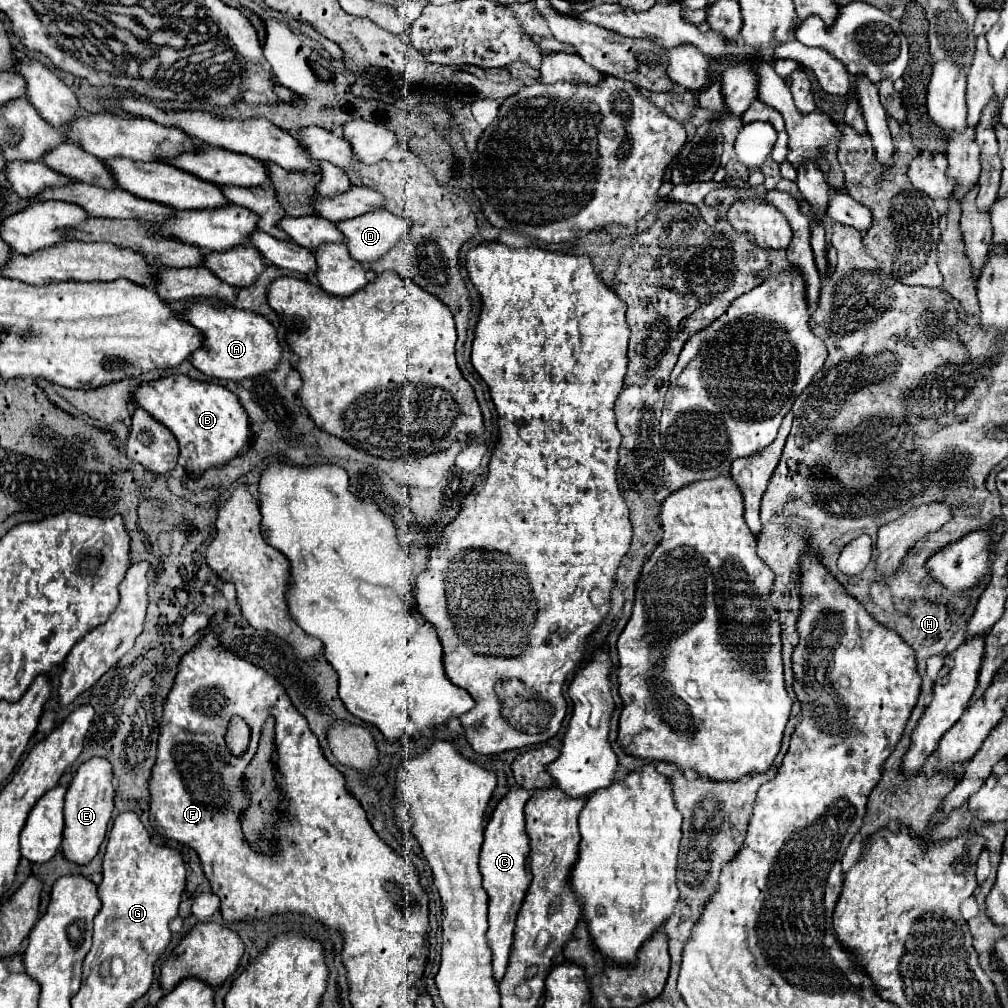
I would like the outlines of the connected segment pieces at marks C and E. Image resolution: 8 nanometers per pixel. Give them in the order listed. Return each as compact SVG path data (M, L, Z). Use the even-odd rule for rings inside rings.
M513 788L495 808L491 820L485 828L485 840L481 846L481 874L483 874L483 888L489 894L489 930L487 940L493 950L493 976L501 980L509 962L509 950L513 944L515 934L515 920L519 914L519 906L527 894L527 886L531 884L529 872L529 840L525 828L523 806L531 798L529 790Z
M91 758L75 772L67 794L65 794L65 832L61 852L63 856L77 866L89 864L99 852L101 842L105 840L107 824L113 812L113 786L111 786L111 764L103 758Z

